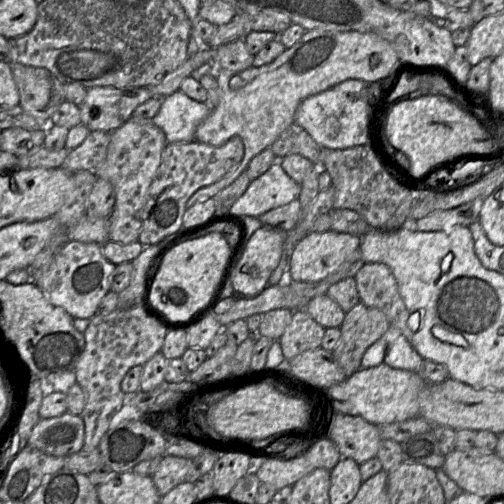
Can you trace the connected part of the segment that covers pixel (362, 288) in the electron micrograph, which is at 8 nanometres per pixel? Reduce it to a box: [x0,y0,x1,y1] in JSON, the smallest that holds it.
[354,263,413,342]

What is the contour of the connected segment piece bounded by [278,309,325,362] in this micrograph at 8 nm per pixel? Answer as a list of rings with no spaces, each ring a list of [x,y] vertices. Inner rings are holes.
[[[305,309],[294,310],[291,322],[278,340],[285,361],[290,361],[306,350],[321,347],[324,333],[325,328],[318,324]]]

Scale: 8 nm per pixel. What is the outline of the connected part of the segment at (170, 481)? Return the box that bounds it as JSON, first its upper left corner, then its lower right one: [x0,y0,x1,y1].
[151,455,191,497]

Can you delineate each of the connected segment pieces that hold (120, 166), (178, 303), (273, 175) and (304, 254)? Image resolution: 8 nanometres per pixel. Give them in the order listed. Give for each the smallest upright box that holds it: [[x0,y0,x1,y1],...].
[[94,117,168,244],[150,231,229,320],[230,160,301,217],[286,229,362,282]]

